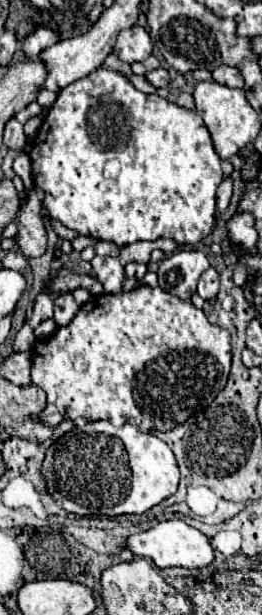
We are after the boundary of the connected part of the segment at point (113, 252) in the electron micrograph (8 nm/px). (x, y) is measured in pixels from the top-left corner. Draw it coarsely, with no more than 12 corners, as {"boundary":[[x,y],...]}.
{"boundary":[[97,241],[93,249],[103,257],[117,257],[115,243]]}

